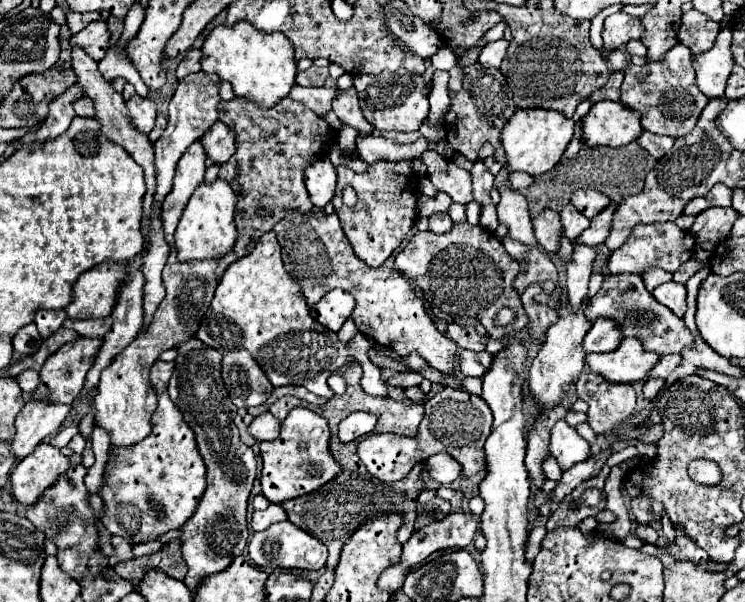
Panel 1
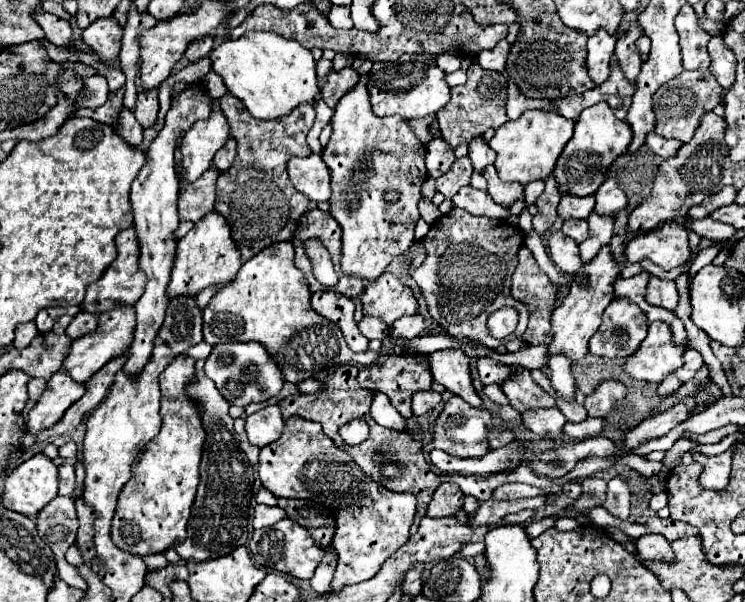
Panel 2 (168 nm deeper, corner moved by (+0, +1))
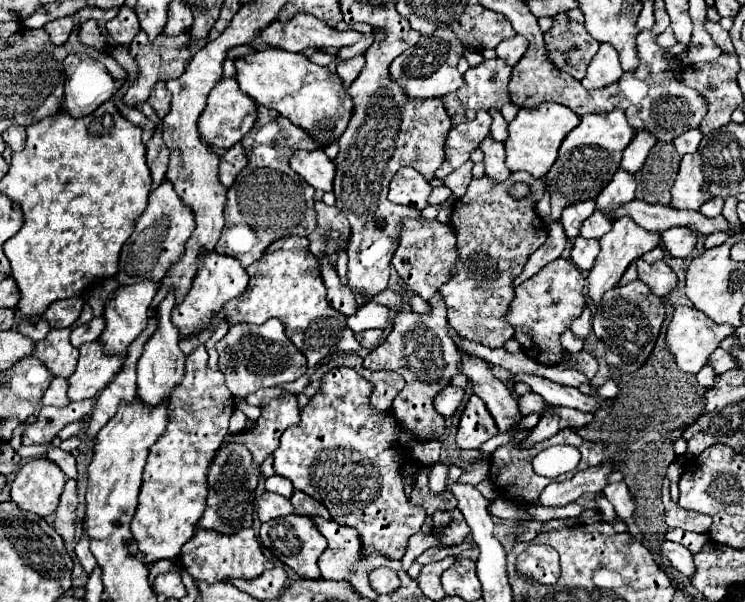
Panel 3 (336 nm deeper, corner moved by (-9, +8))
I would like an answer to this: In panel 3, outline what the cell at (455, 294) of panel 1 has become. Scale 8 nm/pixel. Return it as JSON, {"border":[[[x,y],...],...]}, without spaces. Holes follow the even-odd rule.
{"border":[[[512,172],[510,177],[502,183],[492,183],[492,179],[482,177],[482,179],[472,179],[468,185],[468,191],[464,197],[460,197],[452,205],[452,229],[456,231],[456,251],[458,251],[458,263],[448,279],[440,287],[440,295],[446,301],[448,307],[448,323],[450,327],[472,341],[478,341],[488,347],[502,347],[512,335],[512,327],[506,321],[506,313],[510,309],[510,303],[514,301],[514,279],[524,271],[528,257],[546,241],[548,227],[546,223],[538,217],[534,203],[540,199],[538,195],[544,193],[544,181],[534,179],[529,173]],[[516,182],[524,182],[530,185],[530,195],[524,199],[514,199],[510,195],[510,187]]]}

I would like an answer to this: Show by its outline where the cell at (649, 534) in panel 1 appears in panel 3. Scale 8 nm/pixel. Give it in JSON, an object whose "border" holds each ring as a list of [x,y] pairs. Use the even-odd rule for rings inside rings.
{"border":[[[664,541],[664,543],[660,545],[660,549],[662,549],[662,555],[666,555],[666,557],[670,559],[670,563],[672,563],[682,575],[686,575],[686,577],[692,575],[692,571],[694,571],[692,553],[690,553],[684,545],[674,543],[674,541]]]}

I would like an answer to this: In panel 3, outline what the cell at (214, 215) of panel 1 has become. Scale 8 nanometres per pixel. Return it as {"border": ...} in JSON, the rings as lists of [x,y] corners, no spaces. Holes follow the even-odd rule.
{"border":[[[204,251],[198,255],[198,271],[192,281],[190,291],[184,295],[184,299],[172,309],[172,321],[180,329],[180,337],[188,337],[196,329],[206,329],[210,325],[210,315],[218,313],[224,301],[234,299],[246,291],[248,285],[248,273],[240,265],[238,259],[232,259],[230,255],[222,255],[216,251]]]}

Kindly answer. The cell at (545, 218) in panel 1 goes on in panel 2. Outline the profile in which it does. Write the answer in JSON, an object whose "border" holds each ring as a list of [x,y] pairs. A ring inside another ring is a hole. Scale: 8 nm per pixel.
{"border":[[[553,232],[549,236],[549,254],[551,260],[557,264],[557,268],[567,276],[577,274],[583,266],[577,242],[565,236],[563,232]]]}

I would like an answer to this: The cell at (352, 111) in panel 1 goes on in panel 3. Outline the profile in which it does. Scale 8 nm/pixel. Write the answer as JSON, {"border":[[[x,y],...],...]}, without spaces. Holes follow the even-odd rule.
{"border":[[[356,55],[348,61],[338,61],[338,77],[342,79],[344,89],[348,89],[350,83],[360,75],[362,67],[364,67],[364,55]]]}

